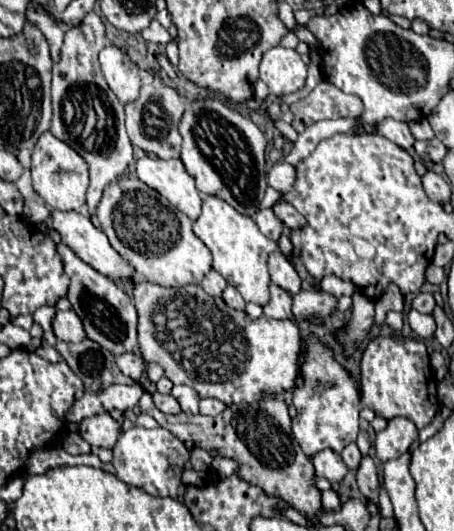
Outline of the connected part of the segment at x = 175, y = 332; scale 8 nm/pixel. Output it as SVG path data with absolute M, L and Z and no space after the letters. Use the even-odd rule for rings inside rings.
M134 280L130 286L138 310L138 342L142 348L142 358L146 362L156 362L164 368L166 378L174 384L186 384L198 392L200 398L218 398L226 406L240 402L256 402L264 394L278 394L282 390L292 390L298 378L298 356L300 356L300 332L298 324L310 316L328 316L336 310L336 296L328 292L300 290L294 296L292 318L274 320L264 314L256 320L242 310L234 310L224 304L222 298L210 296L200 284L186 284L182 288L164 288L146 280Z

